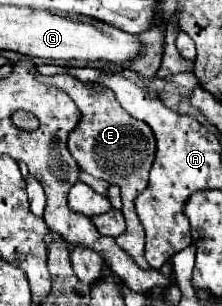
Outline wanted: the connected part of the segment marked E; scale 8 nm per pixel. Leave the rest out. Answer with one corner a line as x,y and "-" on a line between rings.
68,73
44,77
44,79
46,79
46,83
54,83
58,87
62,87
62,91
66,91
74,99
74,103
78,105
78,109
82,113
80,123
68,137
70,153
74,155
80,169
94,177
108,181
110,185
118,185
122,191
122,203
124,203
122,213
126,219
126,231
124,231
124,235
116,237
116,243
140,267
150,267
148,261
144,259
144,227
136,215
134,199
146,189
148,171
154,161
156,139
154,139
152,129
144,121
138,121
130,113
126,113
122,109
122,105
116,101
116,95
98,83
82,83

